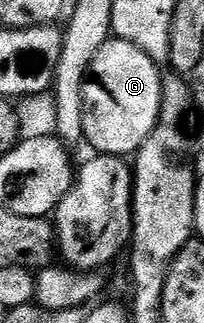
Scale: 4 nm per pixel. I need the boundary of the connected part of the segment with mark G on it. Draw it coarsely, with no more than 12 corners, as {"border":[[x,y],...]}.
{"border":[[115,36],[84,84],[84,137],[132,156],[160,120],[161,67]]}

